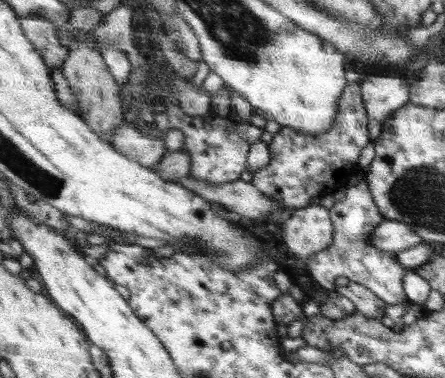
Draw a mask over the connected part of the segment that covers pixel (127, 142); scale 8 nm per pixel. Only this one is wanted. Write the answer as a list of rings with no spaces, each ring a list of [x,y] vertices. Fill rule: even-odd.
[[[127,122],[114,131],[113,146],[118,147],[123,154],[130,155],[143,166],[154,168],[169,154],[164,136],[145,136]]]

